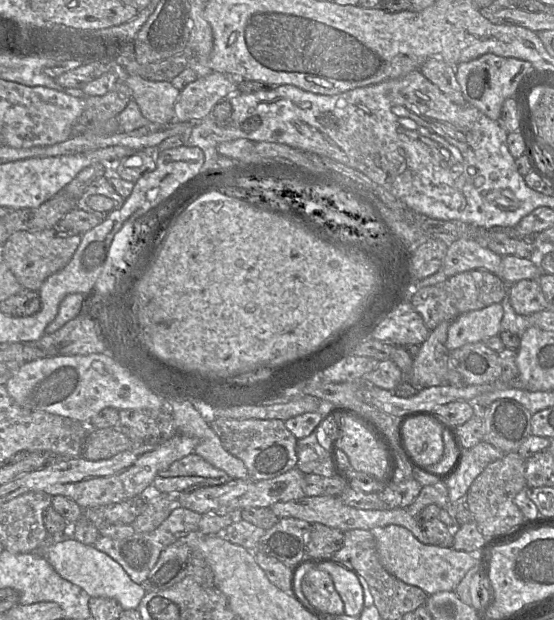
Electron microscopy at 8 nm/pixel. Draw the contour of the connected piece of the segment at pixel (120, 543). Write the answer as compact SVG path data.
M176 505L168 517L154 531L150 533L135 532L133 535L123 539L100 536L94 547L118 562L133 582L142 585L156 565L164 548L180 538L199 532L201 516L195 511Z

